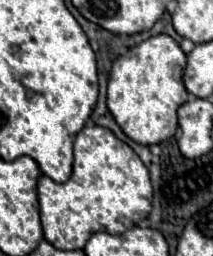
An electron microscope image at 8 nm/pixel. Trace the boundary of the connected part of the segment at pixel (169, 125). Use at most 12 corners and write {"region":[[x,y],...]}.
{"region":[[168,34],[114,62],[108,110],[138,144],[176,134],[190,96]]}

